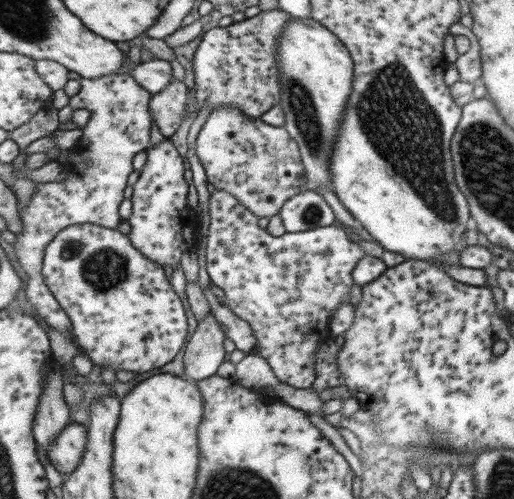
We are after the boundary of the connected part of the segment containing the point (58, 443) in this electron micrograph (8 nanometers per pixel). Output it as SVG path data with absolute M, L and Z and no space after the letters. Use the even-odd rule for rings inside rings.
M69 421L60 436L48 448L49 461L54 468L64 475L76 470L82 462L88 444L88 429L86 425Z

